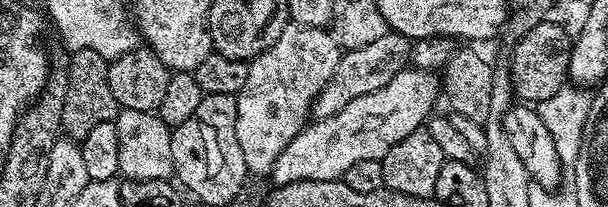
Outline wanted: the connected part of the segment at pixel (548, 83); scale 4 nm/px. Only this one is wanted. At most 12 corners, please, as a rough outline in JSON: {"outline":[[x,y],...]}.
{"outline":[[541,19],[511,53],[514,96],[538,103],[569,81],[573,44]]}

